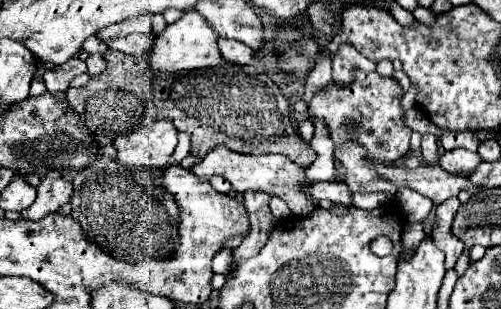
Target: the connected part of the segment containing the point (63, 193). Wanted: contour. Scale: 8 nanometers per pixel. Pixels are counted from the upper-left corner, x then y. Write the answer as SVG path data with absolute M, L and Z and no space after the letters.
M49 170L45 176L41 176L35 202L21 214L23 218L41 220L43 216L57 212L63 204L67 204L71 194L73 194L73 184L63 174L59 174L59 170Z

